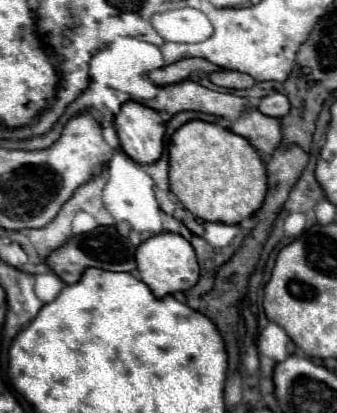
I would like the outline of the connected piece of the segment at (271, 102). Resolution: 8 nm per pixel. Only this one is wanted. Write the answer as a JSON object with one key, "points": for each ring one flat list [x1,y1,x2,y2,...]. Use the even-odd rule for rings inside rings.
{"points":[[270,93,270,95,266,95,266,97,260,99,258,111,262,111,264,115,280,119,280,117,284,117,290,111,290,101,282,93]]}

